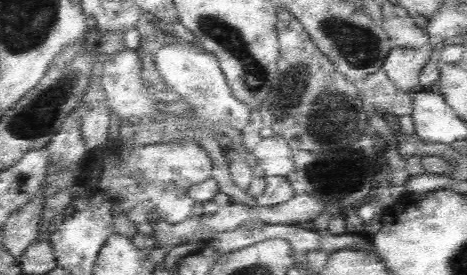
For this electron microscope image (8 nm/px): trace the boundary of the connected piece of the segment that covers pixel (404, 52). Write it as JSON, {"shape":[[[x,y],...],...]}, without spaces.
{"shape":[[[428,43],[416,49],[396,47],[390,50],[381,68],[397,89],[414,92],[419,89],[419,75],[428,60],[434,56],[435,46]]]}

